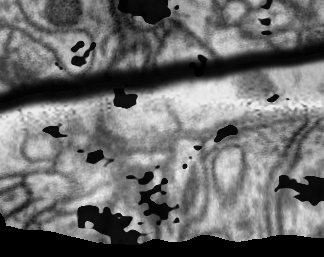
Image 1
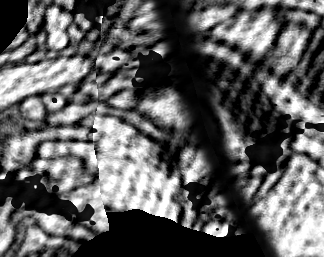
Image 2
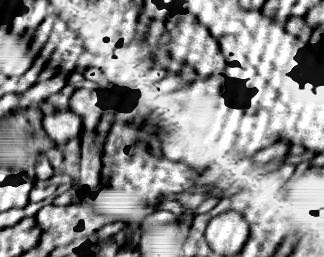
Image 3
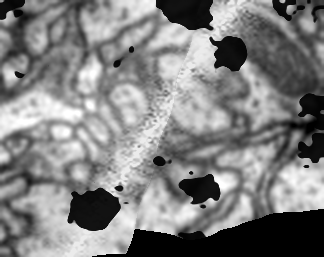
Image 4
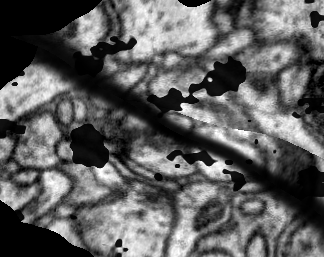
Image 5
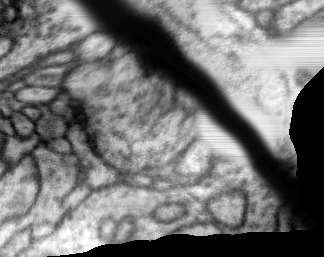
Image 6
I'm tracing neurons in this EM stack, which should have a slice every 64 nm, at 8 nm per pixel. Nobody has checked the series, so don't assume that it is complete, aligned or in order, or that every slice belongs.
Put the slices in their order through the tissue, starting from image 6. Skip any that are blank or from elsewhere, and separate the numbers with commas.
6, 3, 1, 5, 2, 4

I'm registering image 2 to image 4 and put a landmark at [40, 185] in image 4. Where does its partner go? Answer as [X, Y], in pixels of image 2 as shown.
[79, 139]

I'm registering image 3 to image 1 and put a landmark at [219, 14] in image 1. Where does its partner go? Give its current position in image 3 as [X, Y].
[232, 6]

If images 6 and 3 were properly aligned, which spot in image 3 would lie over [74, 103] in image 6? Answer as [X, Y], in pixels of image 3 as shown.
[83, 138]

